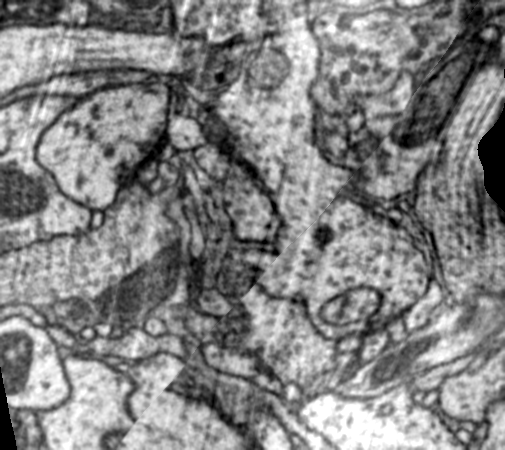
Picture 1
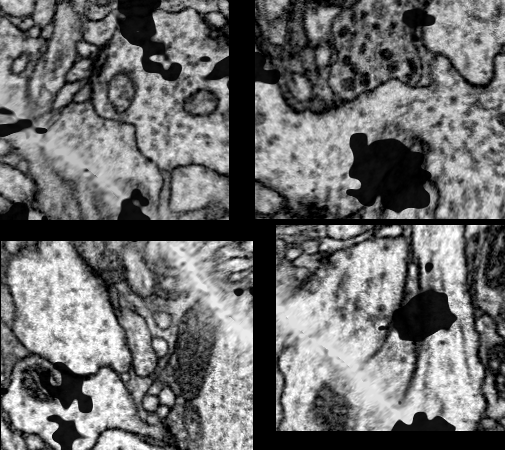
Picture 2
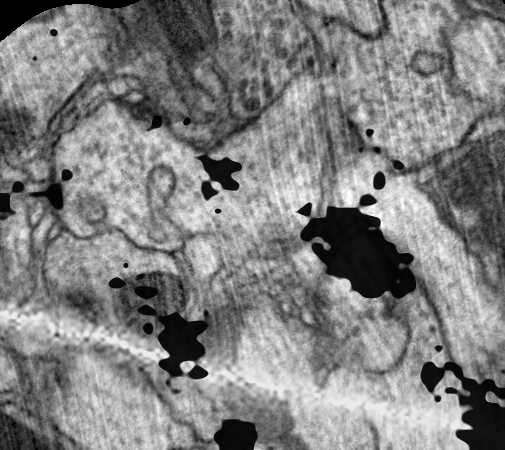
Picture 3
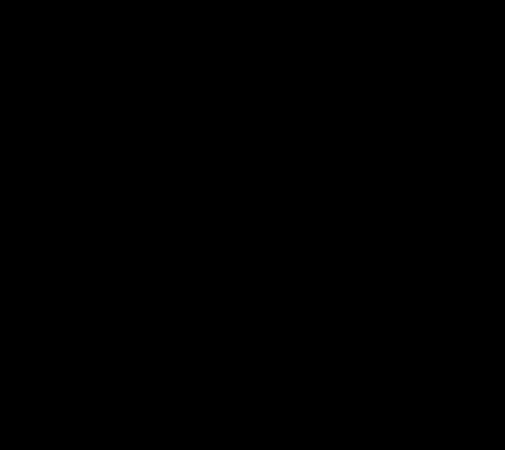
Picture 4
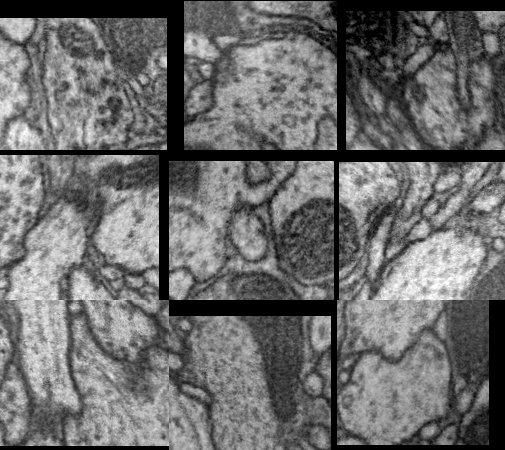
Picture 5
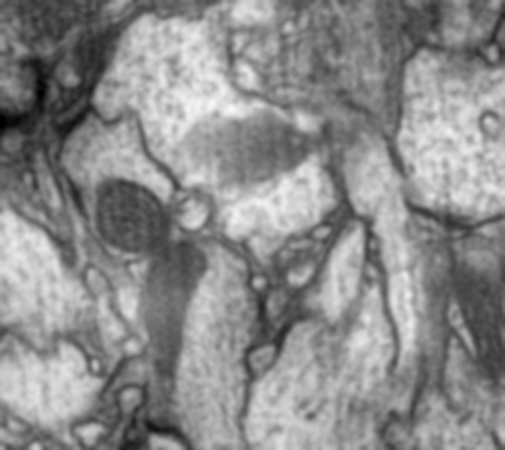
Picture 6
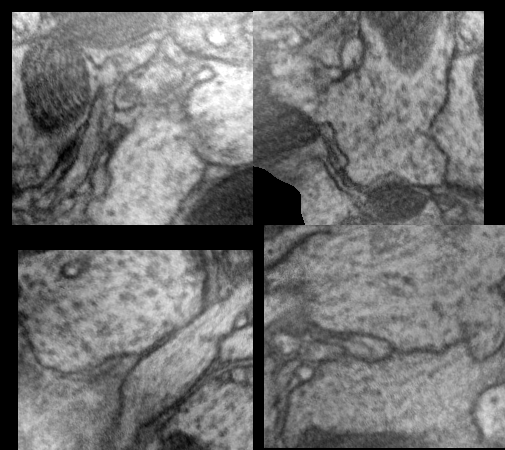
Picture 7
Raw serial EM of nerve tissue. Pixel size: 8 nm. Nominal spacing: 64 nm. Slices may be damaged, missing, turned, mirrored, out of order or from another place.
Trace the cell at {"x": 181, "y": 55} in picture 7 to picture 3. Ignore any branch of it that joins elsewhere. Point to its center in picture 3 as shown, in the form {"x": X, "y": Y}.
{"x": 223, "y": 414}

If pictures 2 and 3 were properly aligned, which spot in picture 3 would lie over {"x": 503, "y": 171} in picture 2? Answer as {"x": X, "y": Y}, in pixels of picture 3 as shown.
{"x": 440, "y": 112}

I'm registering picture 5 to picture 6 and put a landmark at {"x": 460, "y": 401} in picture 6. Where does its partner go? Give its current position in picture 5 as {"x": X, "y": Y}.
{"x": 16, "y": 429}

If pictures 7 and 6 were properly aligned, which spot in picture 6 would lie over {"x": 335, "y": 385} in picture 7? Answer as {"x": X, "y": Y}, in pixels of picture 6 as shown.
{"x": 235, "y": 307}

